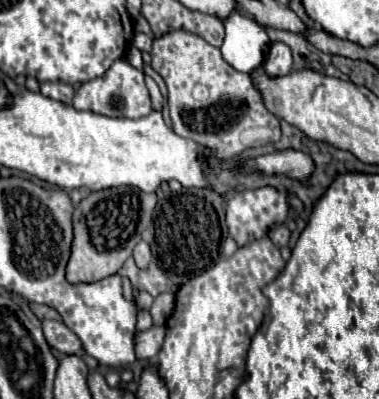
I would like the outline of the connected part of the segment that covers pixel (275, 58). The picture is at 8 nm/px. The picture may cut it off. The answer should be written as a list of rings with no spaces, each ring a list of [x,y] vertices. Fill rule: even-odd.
[[[275,42],[275,44],[271,44],[271,48],[267,52],[267,58],[263,62],[263,70],[267,72],[267,76],[279,78],[279,76],[287,76],[291,72],[291,64],[293,64],[291,50],[285,44]]]

